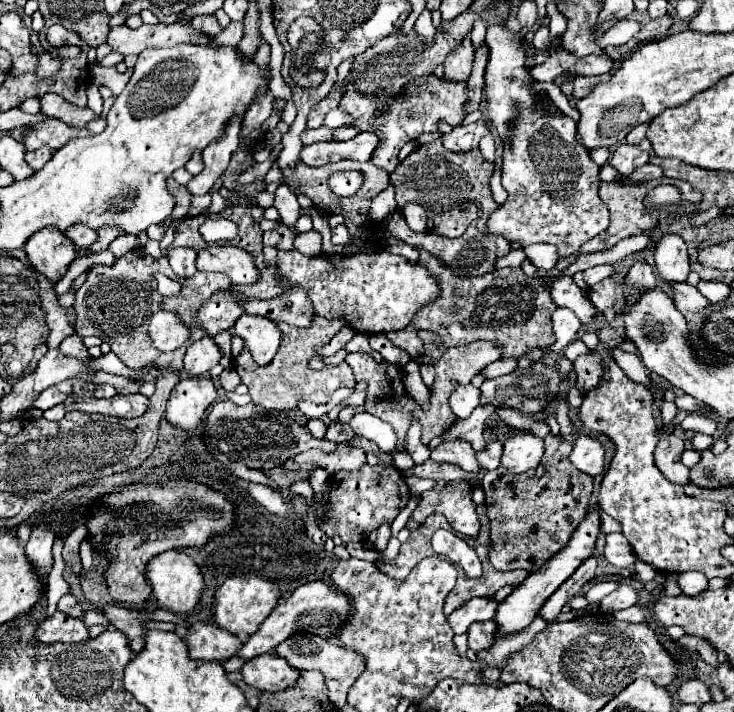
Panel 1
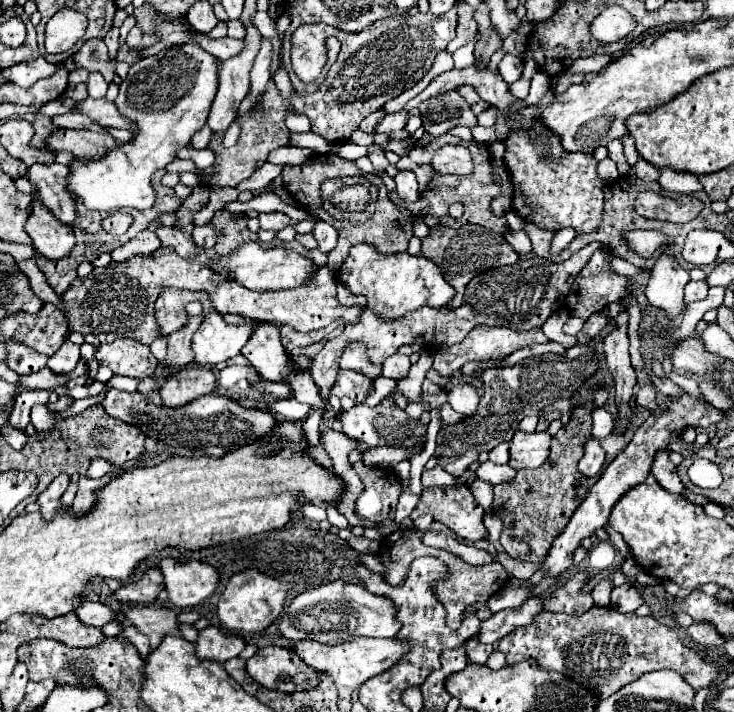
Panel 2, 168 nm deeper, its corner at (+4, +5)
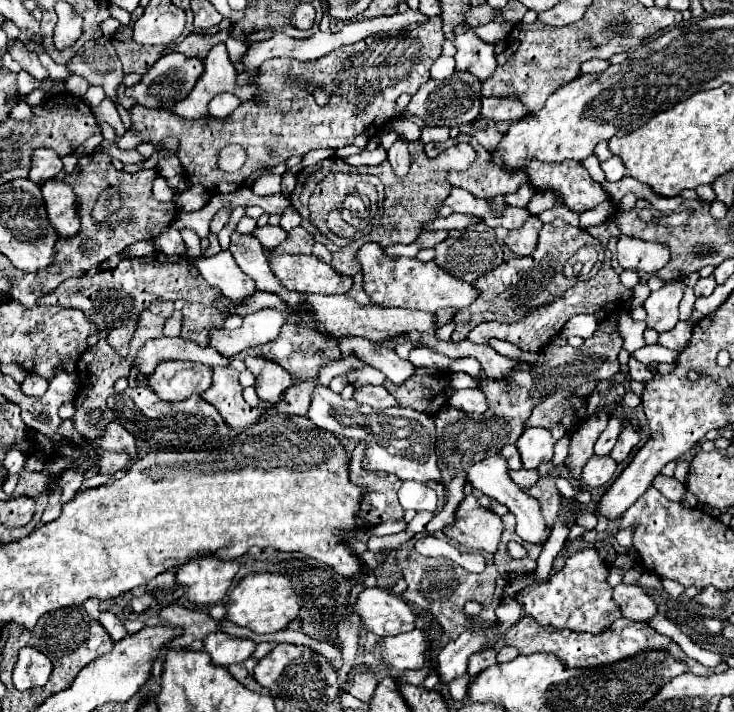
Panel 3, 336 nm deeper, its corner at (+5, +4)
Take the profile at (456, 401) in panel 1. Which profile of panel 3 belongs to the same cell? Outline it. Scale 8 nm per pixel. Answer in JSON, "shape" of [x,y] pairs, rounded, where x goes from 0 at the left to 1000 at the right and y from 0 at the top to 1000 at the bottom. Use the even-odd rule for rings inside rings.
{"shape":[[[627,546],[610,560],[610,569],[635,580],[659,580],[665,574],[662,555],[654,546]]]}

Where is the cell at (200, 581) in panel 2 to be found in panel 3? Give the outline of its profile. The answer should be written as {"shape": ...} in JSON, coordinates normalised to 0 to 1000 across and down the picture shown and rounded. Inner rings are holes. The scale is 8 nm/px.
{"shape":[[[272,779],[243,796],[240,813],[262,847],[281,850],[300,844],[311,833],[324,799],[324,788],[302,788],[292,779]]]}

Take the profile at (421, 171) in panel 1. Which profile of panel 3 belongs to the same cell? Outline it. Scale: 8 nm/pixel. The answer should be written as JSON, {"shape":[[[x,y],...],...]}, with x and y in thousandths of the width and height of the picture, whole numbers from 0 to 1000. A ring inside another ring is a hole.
{"shape":[[[640,198],[649,212],[649,226],[638,237],[638,251],[632,257],[632,265],[638,265],[649,277],[676,277],[676,274],[692,274],[703,271],[708,260],[719,257],[719,249],[714,240],[692,243],[678,232],[670,232],[668,215],[649,198]]]}

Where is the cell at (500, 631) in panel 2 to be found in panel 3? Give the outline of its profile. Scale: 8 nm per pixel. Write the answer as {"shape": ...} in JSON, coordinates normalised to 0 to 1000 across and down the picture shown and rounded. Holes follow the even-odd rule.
{"shape":[[[673,875],[668,883],[635,883],[624,897],[613,900],[599,917],[597,917],[597,945],[599,956],[610,962],[616,954],[635,948],[635,928],[643,917],[651,917],[657,906],[670,897],[678,886],[678,875]]]}

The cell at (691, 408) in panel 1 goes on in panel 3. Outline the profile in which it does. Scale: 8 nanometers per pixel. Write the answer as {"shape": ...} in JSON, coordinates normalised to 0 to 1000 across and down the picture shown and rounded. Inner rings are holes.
{"shape":[[[858,499],[858,507],[856,507],[856,515],[858,515],[858,529],[861,529],[861,532],[883,535],[883,532],[891,529],[891,524],[888,524],[883,515],[877,515],[869,504],[864,504],[861,499]]]}

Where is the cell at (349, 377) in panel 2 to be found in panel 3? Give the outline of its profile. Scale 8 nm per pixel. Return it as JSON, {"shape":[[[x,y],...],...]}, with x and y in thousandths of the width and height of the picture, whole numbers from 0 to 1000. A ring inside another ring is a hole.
{"shape":[[[499,541],[499,544],[493,544],[490,549],[482,552],[482,560],[488,566],[499,566],[499,569],[510,572],[512,577],[523,577],[529,572],[542,572],[542,563],[523,544]]]}

